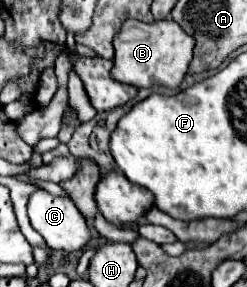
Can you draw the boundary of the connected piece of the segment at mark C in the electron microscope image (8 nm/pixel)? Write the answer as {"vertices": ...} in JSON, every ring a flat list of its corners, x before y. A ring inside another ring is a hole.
{"vertices":[[35,190,29,196,27,208,29,208,31,226,45,238,51,250,73,252,73,250,83,248,89,242,89,228,85,224,85,218,79,214,77,206,67,196,53,196,47,190]]}

